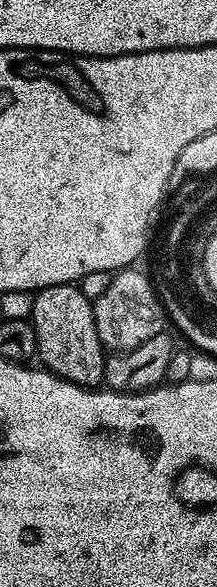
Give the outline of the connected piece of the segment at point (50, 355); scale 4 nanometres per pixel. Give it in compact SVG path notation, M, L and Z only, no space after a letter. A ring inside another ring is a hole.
M78 284L54 285L38 290L34 294L35 302L30 315L30 322L35 326L35 347L37 357L40 357L42 368L57 377L64 377L75 385L95 387L103 381L103 363L105 350L97 335L97 323L95 322L95 306L80 291Z

